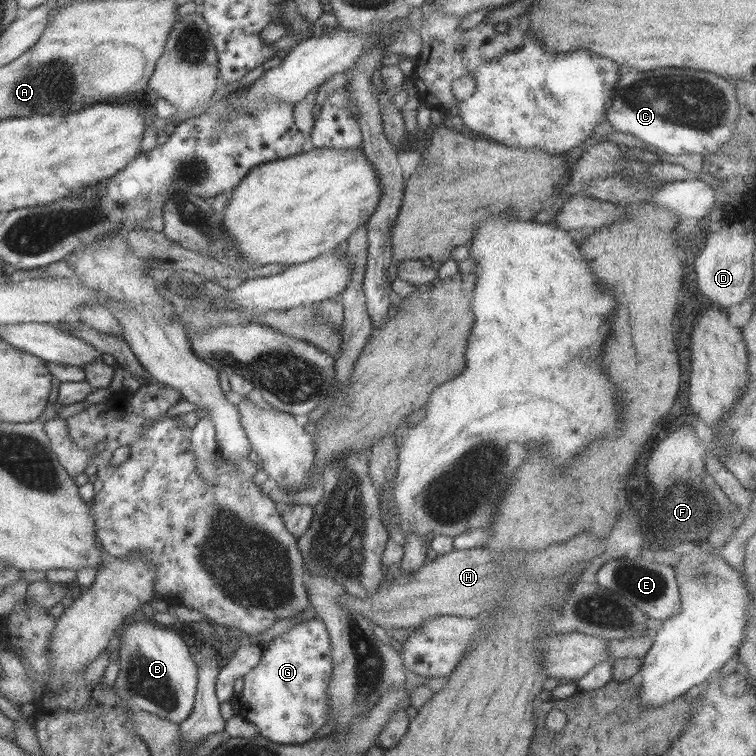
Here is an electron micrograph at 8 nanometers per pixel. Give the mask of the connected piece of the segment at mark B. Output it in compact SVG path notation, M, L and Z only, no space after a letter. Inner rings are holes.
M133 621L122 629L120 637L114 635L110 647L112 646L118 651L115 660L119 663L119 669L111 689L115 691L115 695L123 703L127 703L129 708L144 710L177 724L187 720L187 716L193 710L198 668L195 667L189 655L187 644L180 635L169 629L161 628L155 622L150 624L145 621Z

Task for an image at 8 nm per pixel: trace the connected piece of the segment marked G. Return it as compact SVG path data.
M307 617L265 644L257 662L242 676L238 715L255 725L260 736L277 744L311 740L329 712L327 684L331 678L329 633L321 619Z

